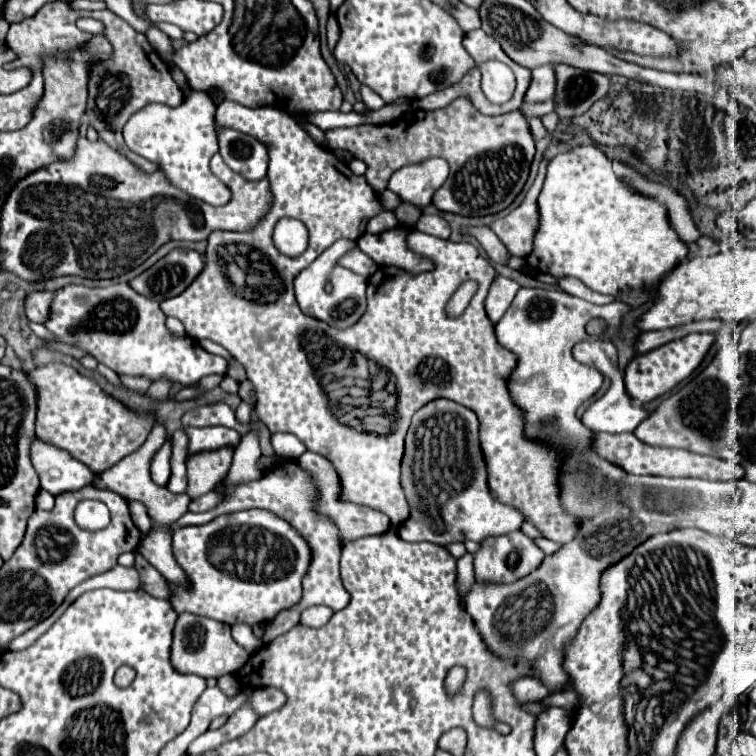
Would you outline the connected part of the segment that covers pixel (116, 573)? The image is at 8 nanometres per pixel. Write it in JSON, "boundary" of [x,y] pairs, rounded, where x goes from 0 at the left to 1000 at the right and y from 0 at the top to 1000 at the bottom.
{"boundary":[[[152,749],[151,751],[111,767],[108,772],[103,772],[90,788],[87,794],[98,796],[106,786],[124,780],[124,778],[151,778],[151,780],[183,780],[185,778],[185,765],[183,757],[177,751],[164,751],[164,749]]]}

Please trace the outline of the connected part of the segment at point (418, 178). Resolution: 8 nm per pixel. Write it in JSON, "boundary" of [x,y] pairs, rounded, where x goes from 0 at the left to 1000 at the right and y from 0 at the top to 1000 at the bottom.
{"boundary":[[[570,209],[557,217],[537,218],[524,225],[513,241],[513,249],[532,265],[548,267],[561,275],[569,270],[571,257],[593,235],[593,214],[585,209]]]}

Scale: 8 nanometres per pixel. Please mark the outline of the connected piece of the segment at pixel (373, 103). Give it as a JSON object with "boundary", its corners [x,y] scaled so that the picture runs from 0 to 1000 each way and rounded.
{"boundary":[[[479,114],[476,122],[479,122],[479,132],[481,132],[481,138],[484,138],[487,143],[492,143],[492,146],[503,146],[503,143],[511,138],[511,135],[508,135],[495,119],[489,119],[487,114]]]}

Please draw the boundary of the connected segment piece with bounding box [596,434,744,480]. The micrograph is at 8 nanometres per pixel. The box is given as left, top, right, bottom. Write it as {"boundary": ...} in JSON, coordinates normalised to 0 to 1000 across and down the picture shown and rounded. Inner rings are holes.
{"boundary":[[[788,574],[788,595],[802,608],[825,619],[833,627],[862,627],[862,630],[918,630],[934,635],[976,635],[984,630],[984,619],[976,611],[939,606],[915,601],[910,595],[897,593],[868,593],[854,590],[839,574]]]}

